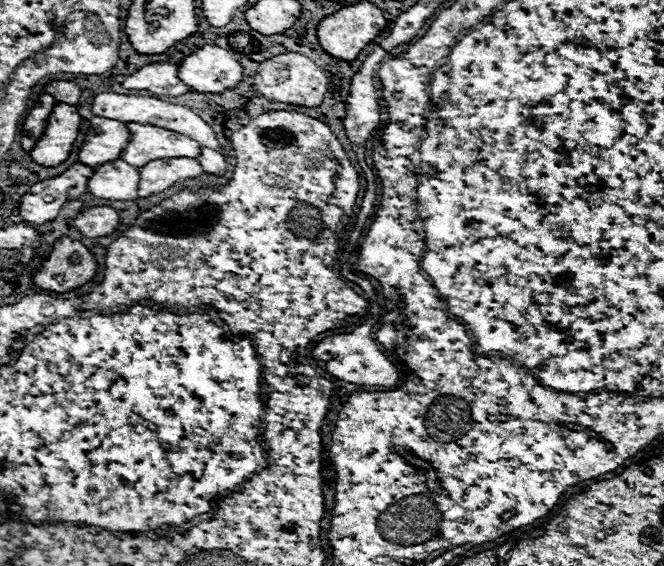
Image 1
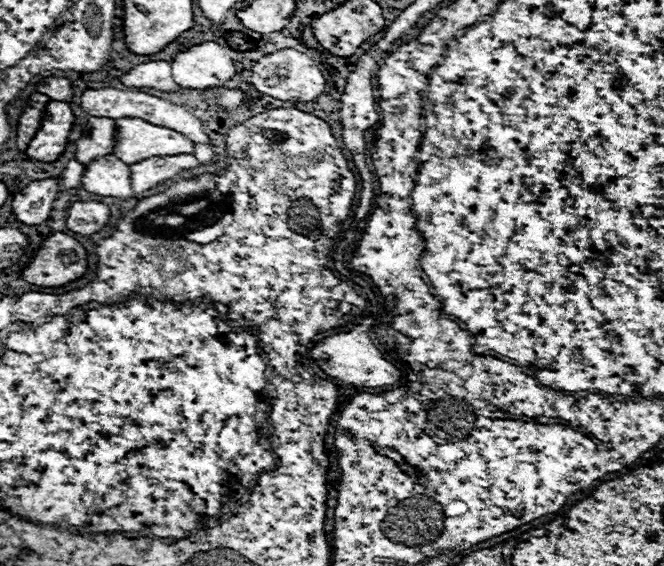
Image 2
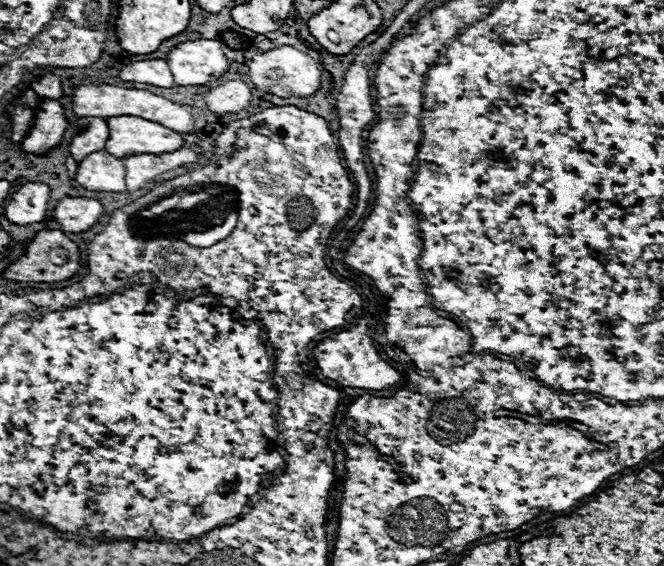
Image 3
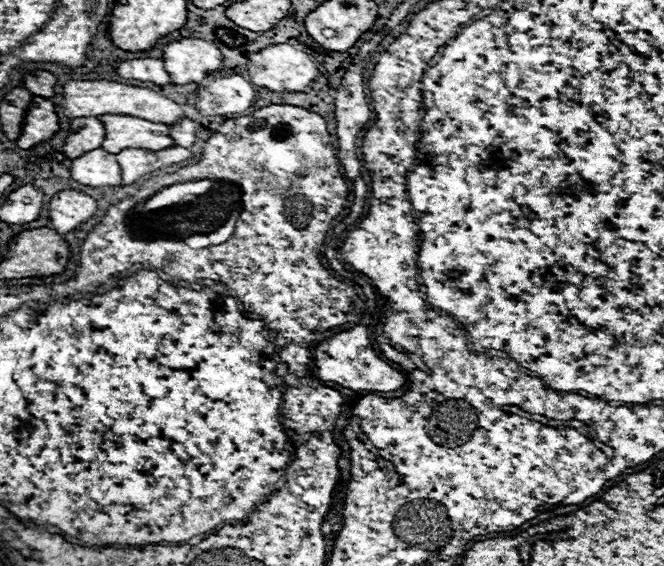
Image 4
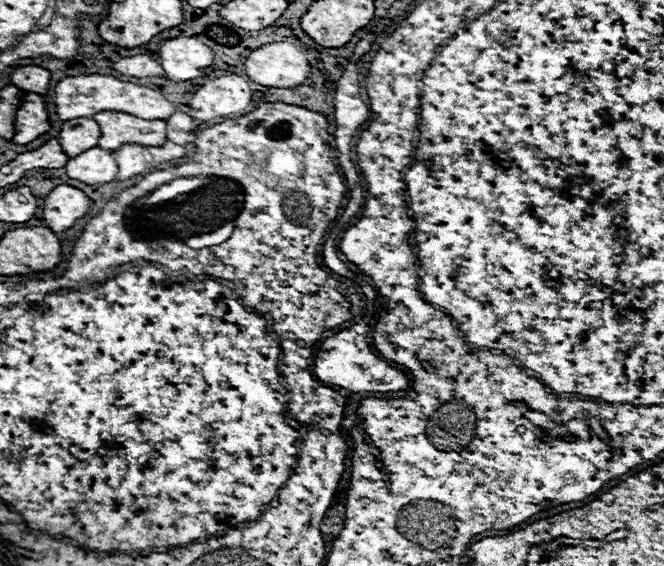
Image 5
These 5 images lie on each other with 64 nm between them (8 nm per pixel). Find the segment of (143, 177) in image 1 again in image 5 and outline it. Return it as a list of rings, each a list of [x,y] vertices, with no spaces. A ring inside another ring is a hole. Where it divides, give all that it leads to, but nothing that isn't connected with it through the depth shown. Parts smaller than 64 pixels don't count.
[[[166,142],[160,148],[154,146],[124,146],[112,156],[118,162],[118,180],[128,180],[138,174],[146,174],[158,164],[178,160],[186,154],[186,150],[174,142]]]

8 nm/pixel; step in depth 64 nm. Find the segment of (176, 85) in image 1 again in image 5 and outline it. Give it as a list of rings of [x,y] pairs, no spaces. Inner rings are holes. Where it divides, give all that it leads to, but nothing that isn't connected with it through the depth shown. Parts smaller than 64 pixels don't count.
[[[138,54],[138,56],[130,56],[130,58],[120,58],[114,68],[124,74],[124,76],[134,76],[134,78],[148,78],[148,76],[166,76],[160,62],[146,56],[146,54]]]

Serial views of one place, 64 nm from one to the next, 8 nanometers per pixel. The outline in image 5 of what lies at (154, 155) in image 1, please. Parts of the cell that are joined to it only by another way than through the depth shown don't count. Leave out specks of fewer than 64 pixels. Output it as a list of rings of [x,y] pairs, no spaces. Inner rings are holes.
[[[100,112],[94,114],[100,124],[102,136],[98,146],[102,150],[118,150],[124,144],[138,146],[162,146],[166,142],[166,122],[164,120],[142,120],[122,112]]]

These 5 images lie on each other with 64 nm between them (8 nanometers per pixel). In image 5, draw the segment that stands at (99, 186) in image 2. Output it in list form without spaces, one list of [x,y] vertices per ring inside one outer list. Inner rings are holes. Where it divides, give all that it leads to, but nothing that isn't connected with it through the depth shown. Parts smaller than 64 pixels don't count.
[[[98,146],[68,160],[64,168],[70,178],[80,180],[84,184],[92,184],[92,186],[112,182],[116,180],[116,174],[118,174],[118,166],[112,152],[100,150]]]

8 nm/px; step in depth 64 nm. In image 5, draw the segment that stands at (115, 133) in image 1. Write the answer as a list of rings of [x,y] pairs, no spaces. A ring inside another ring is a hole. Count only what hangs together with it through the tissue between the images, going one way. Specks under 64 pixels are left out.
[[[76,118],[72,122],[62,124],[60,144],[68,158],[74,158],[94,146],[100,140],[100,126],[94,118]]]

